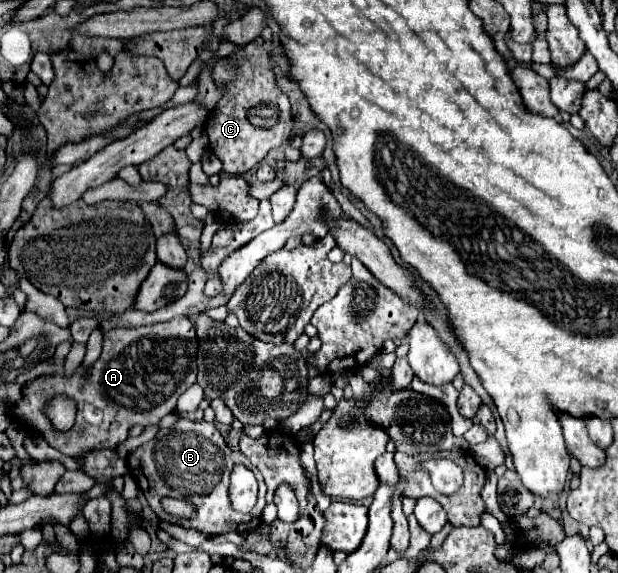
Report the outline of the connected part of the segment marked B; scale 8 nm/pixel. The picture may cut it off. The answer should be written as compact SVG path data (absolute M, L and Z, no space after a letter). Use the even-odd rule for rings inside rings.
M179 419L171 429L159 429L157 437L141 447L137 447L129 457L127 465L131 475L137 479L139 489L147 497L151 509L157 513L159 519L177 523L187 529L197 529L207 535L221 535L229 531L237 533L251 533L261 523L261 511L265 501L259 501L253 513L243 515L231 509L227 489L229 489L229 475L235 463L249 465L247 457L241 451L231 451L213 423L207 421L189 421ZM173 497L185 499L195 507L195 517L171 517L163 509L159 509L159 499Z

